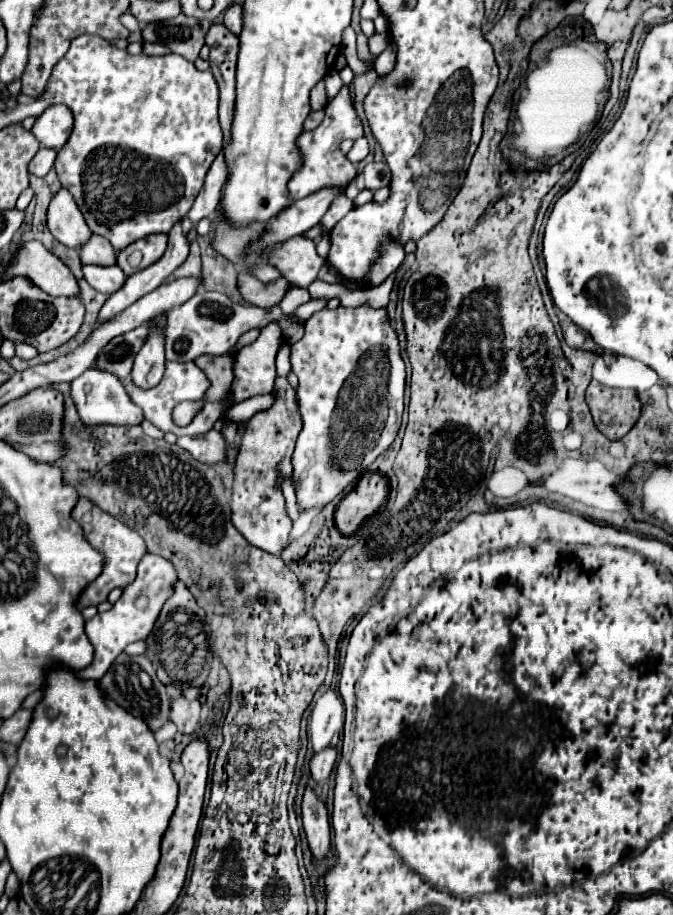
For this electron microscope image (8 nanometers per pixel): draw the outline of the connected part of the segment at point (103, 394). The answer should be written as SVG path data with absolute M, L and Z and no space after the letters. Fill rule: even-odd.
M96 367L82 373L76 381L72 381L72 397L76 401L80 419L86 425L140 425L144 419L142 409L128 397L124 383L106 371L96 371ZM92 403L92 405L90 405Z

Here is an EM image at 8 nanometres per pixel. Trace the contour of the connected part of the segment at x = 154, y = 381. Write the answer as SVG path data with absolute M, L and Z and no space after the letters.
M160 329L152 331L152 337L144 343L144 349L136 355L132 367L132 383L140 389L152 389L162 381L164 375L164 337L160 337Z

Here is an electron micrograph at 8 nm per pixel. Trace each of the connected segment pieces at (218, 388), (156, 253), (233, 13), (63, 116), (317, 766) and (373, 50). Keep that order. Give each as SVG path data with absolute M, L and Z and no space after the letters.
M230 353L226 355L202 355L194 359L194 363L206 373L212 381L212 389L208 391L208 401L220 401L228 393L228 385L232 383L232 361Z
M158 233L156 237L144 237L144 241L136 241L128 249L120 251L116 263L126 273L126 277L130 277L132 273L156 263L164 255L166 241L168 241L168 235L162 235L162 233Z
M234 3L226 13L224 13L224 19L222 23L226 25L226 29L234 35L240 35L240 29L242 29L242 7L238 3Z
M56 105L44 115L40 115L32 127L32 135L38 139L42 147L60 149L64 141L68 141L68 133L72 131L72 113L64 109L64 105Z
M326 747L326 749L318 751L318 753L314 753L312 759L310 759L310 775L312 775L312 779L314 781L328 779L330 771L334 769L336 757L338 757L336 747Z
M376 33L368 41L369 51L373 57L377 57L383 52L389 45L389 34Z

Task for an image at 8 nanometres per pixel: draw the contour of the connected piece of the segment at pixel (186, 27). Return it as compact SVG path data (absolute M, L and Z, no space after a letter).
M178 15L168 21L146 25L142 29L142 37L144 41L166 45L172 53L178 53L188 61L196 61L204 45L204 35L208 27L210 23L206 19L192 19Z

